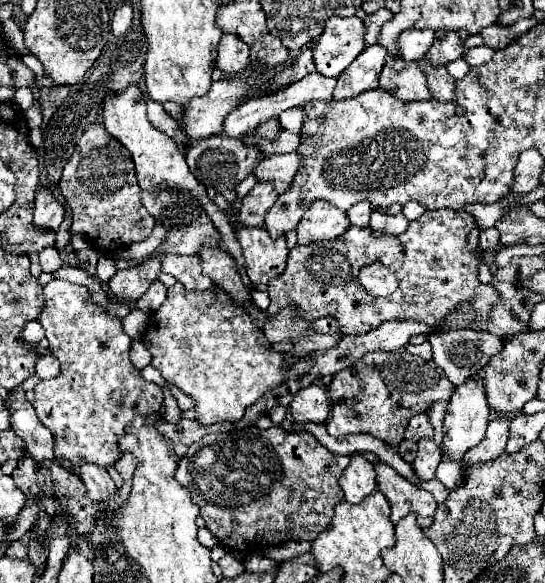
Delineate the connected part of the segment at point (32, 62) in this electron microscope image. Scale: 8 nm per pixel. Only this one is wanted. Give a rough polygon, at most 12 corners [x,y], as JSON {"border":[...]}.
{"border":[[29,51],[22,61],[37,75],[37,87],[44,75],[42,63]]}

